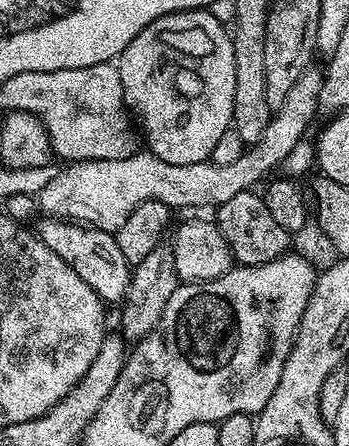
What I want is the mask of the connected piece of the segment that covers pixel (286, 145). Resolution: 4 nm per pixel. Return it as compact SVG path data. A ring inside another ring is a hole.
M306 70L297 82L291 84L291 94L281 108L270 115L264 141L250 147L231 166L219 166L212 162L191 166L171 166L163 158L148 150L134 151L122 160L79 160L65 166L61 173L46 180L35 200L46 217L67 220L96 228L98 232L117 233L131 218L135 206L148 200L158 200L170 209L197 208L200 204L216 206L235 198L235 194L248 192L261 179L264 181L272 168L295 150L299 141L306 139L309 123L318 115L317 95L323 79L320 71Z

